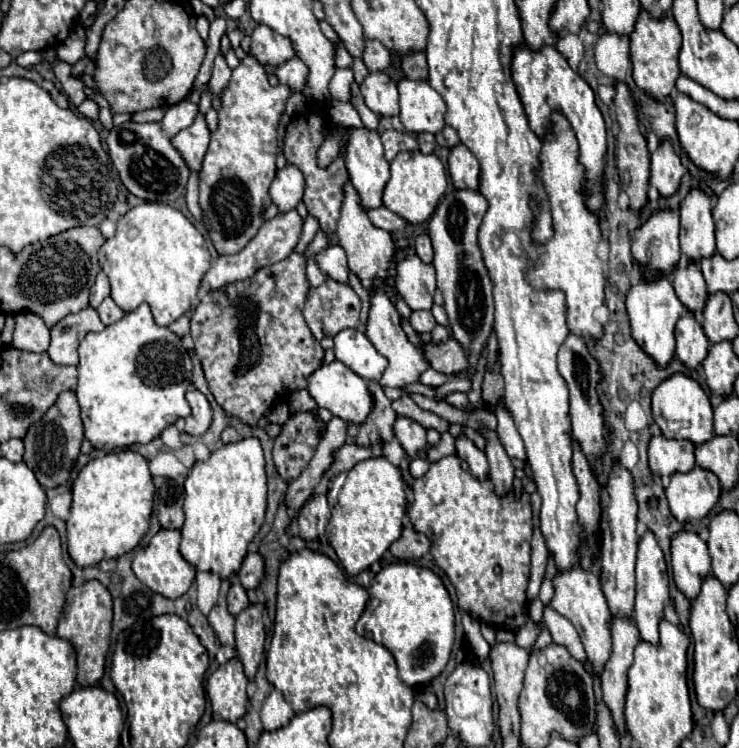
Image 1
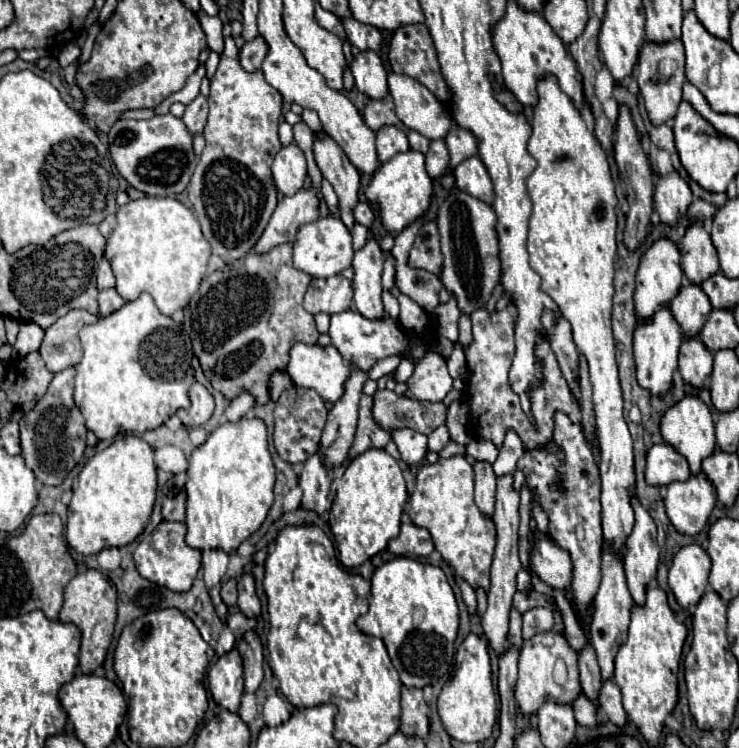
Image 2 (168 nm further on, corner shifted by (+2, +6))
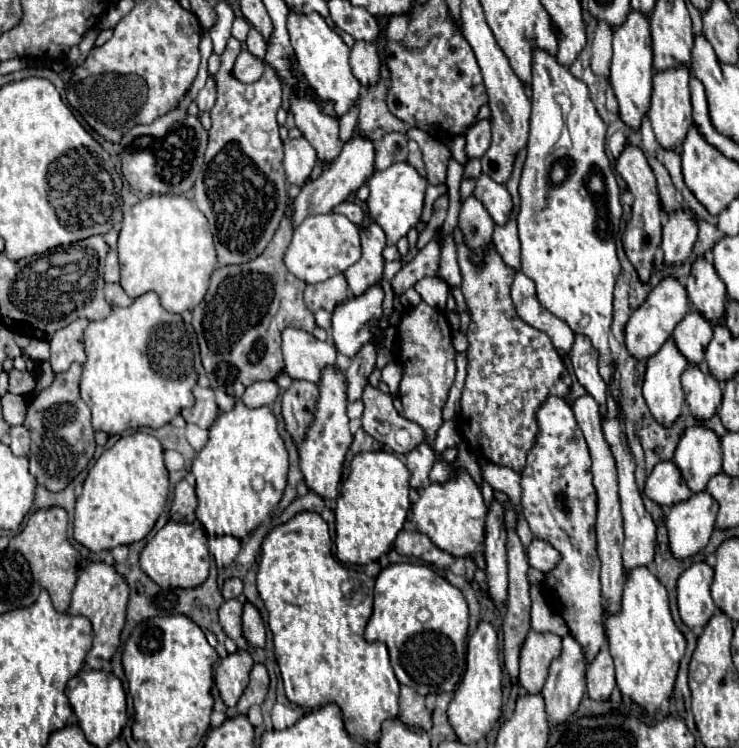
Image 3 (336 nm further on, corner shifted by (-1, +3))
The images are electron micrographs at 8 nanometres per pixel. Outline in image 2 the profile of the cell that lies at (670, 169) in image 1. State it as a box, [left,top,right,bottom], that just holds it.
[655,170,693,224]

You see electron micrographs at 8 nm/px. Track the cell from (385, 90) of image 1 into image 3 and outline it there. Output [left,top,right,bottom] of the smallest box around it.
[350,41,380,85]

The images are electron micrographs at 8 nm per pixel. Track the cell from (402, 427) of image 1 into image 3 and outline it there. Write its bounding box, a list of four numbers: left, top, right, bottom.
[406,443,436,489]

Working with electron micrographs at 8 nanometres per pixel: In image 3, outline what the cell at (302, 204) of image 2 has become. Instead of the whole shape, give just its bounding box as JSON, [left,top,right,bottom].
[292,135,376,227]

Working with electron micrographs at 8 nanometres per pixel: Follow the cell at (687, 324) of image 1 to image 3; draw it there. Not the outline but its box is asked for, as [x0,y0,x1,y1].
[682,365,722,421]

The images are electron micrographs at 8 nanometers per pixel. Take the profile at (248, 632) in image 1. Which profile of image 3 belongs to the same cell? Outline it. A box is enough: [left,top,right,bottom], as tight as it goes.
[236,663,268,715]

